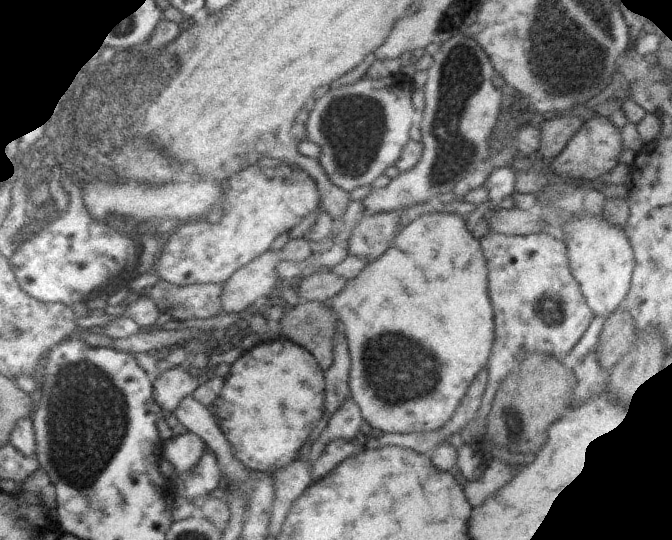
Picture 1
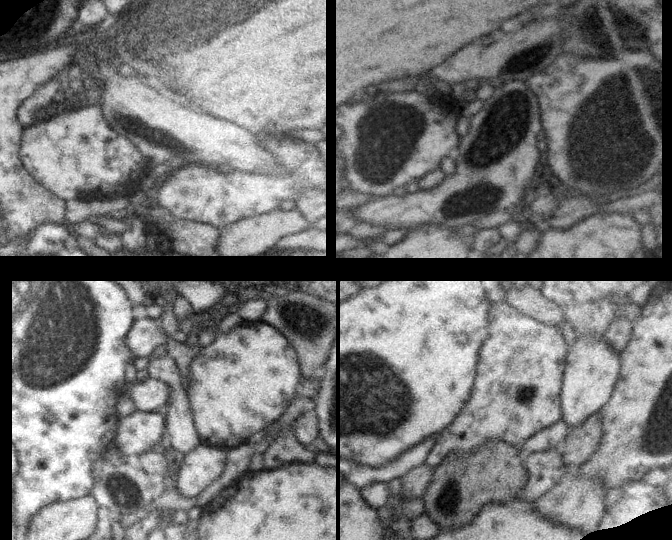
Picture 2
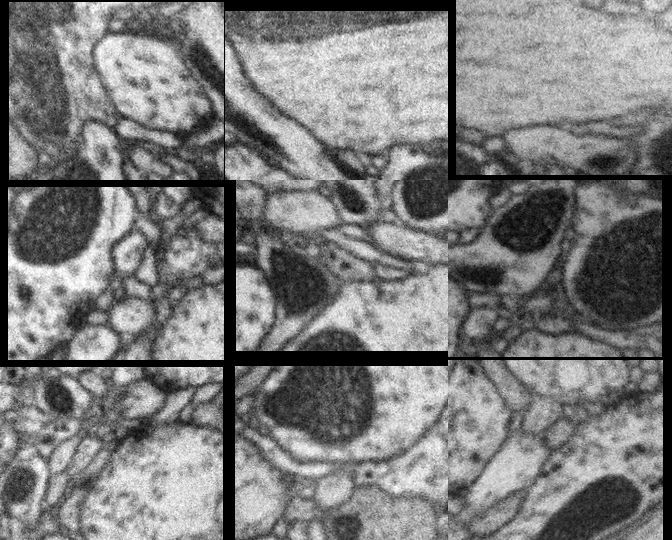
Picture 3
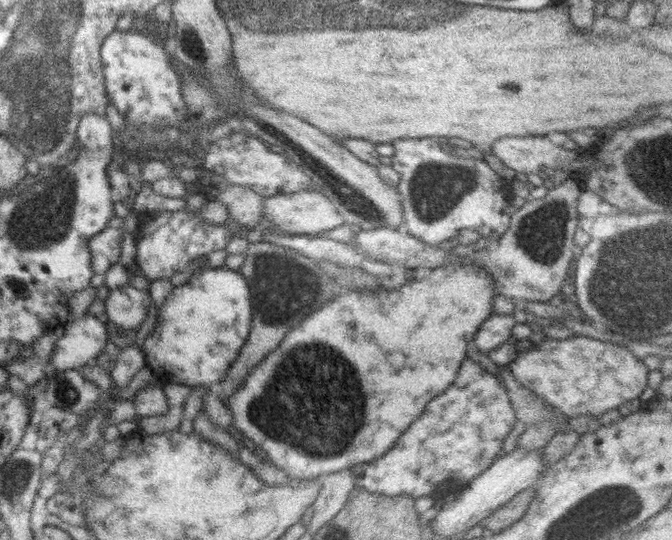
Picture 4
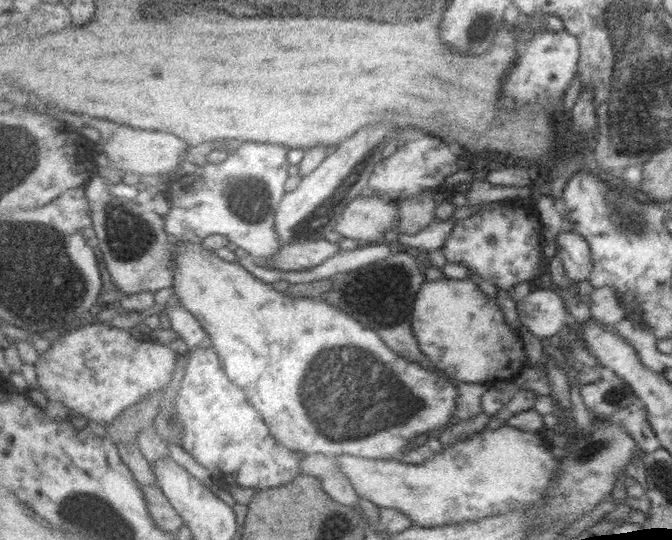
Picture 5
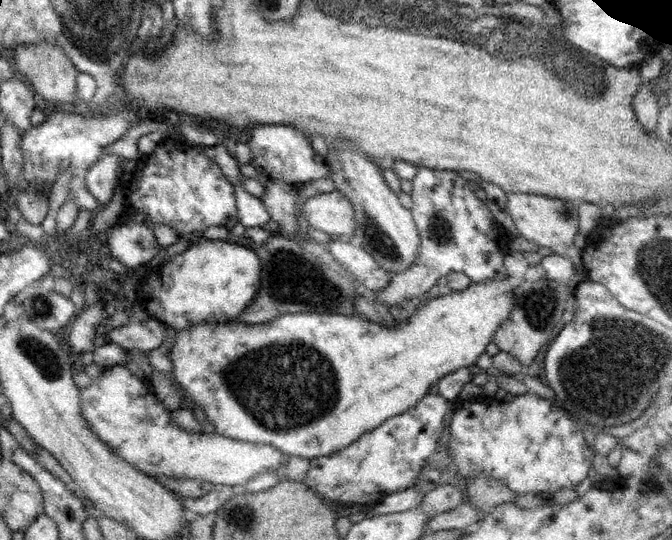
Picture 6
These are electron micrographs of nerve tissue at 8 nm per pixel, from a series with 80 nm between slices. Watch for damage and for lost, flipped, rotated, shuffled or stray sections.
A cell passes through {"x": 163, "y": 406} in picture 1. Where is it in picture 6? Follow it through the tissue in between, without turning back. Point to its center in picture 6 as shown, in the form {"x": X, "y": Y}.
{"x": 100, "y": 178}

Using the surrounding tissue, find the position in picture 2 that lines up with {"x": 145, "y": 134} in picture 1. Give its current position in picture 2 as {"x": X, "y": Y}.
{"x": 194, "y": 62}

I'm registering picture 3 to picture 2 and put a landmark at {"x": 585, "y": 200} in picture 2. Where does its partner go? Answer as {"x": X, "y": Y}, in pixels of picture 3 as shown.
{"x": 585, "y": 318}

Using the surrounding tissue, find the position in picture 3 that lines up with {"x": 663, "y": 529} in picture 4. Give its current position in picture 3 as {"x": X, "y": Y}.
{"x": 658, "y": 521}

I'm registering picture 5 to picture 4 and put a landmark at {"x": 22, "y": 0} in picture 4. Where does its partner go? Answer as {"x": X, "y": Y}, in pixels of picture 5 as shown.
{"x": 663, "y": 2}

